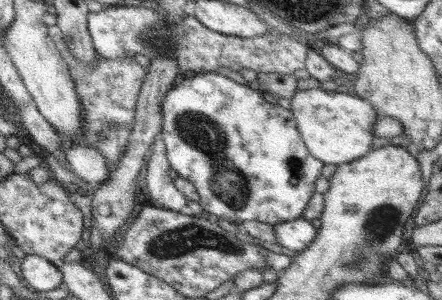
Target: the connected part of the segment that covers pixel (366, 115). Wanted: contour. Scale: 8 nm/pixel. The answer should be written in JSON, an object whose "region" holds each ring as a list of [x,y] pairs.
{"region":[[[321,87],[297,90],[287,106],[296,119],[298,133],[310,155],[322,163],[339,166],[366,155],[372,149],[372,128],[378,113],[370,103],[352,92],[331,92]]]}

